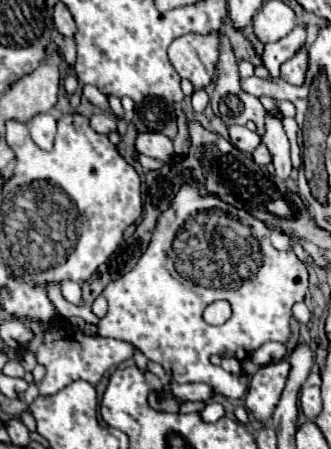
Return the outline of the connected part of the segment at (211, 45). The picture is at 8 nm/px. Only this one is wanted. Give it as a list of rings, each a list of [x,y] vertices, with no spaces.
[[[209,32],[203,36],[201,34],[185,34],[171,42],[169,60],[181,78],[187,78],[195,86],[195,90],[201,90],[215,78],[215,66],[219,62],[219,48],[221,48],[219,32]]]

